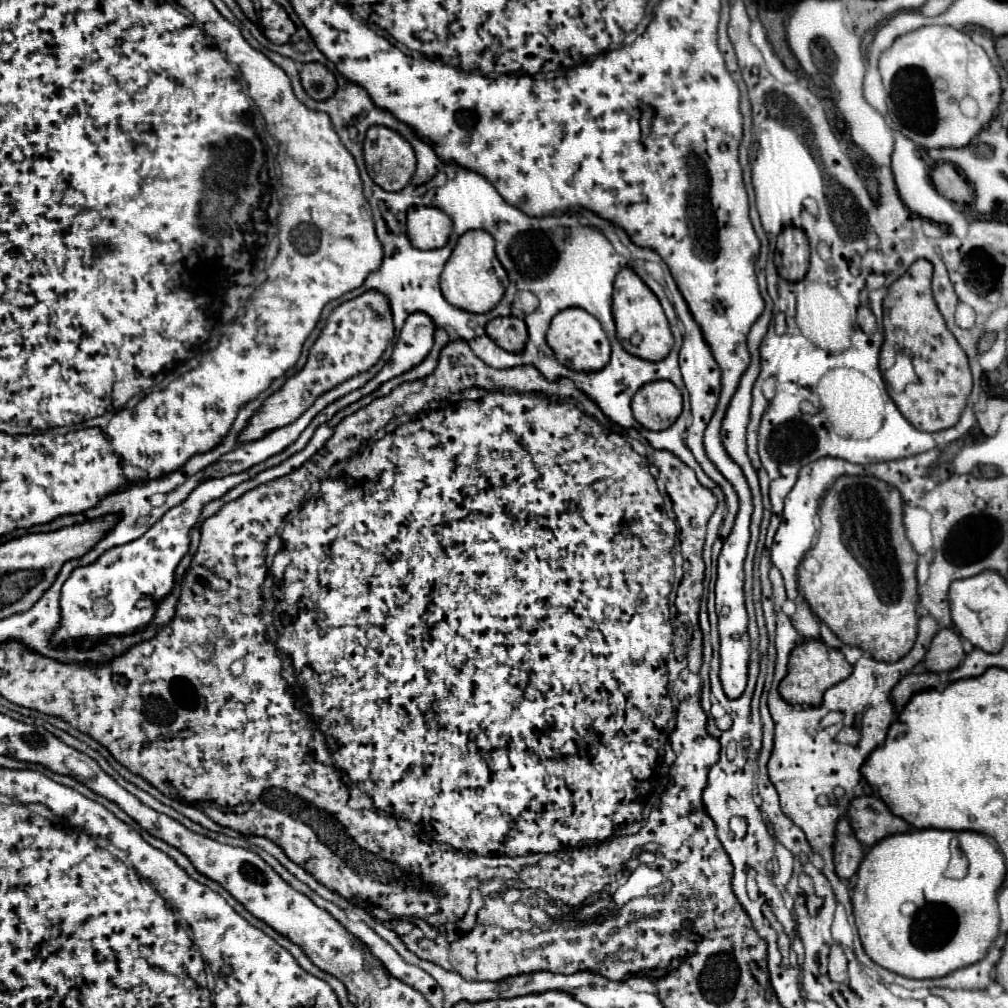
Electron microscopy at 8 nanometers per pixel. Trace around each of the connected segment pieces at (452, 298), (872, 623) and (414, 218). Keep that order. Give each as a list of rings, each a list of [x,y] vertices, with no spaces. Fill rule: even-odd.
[[[468,231],[464,233],[458,243],[456,249],[452,251],[442,277],[440,277],[440,289],[444,299],[458,307],[464,309],[468,313],[488,313],[492,311],[500,299],[504,297],[504,283],[496,273],[496,251],[494,251],[494,237],[486,231]]]
[[[842,475],[836,479],[832,489],[822,499],[820,507],[820,533],[816,545],[806,553],[816,561],[816,571],[806,565],[798,567],[798,589],[808,601],[812,613],[818,615],[846,645],[858,647],[870,653],[876,661],[894,663],[902,659],[914,645],[918,635],[918,593],[916,593],[916,561],[918,553],[908,543],[904,529],[904,501],[898,489],[876,479],[876,477],[850,477]],[[866,563],[874,565],[874,579]]]
[[[438,207],[408,209],[408,239],[416,249],[444,247],[452,231],[450,217]]]

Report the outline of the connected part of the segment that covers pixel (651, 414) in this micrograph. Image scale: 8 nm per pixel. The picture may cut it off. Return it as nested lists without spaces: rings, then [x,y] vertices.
[[[672,381],[646,383],[636,391],[632,411],[642,427],[650,431],[668,429],[682,413],[682,393]]]

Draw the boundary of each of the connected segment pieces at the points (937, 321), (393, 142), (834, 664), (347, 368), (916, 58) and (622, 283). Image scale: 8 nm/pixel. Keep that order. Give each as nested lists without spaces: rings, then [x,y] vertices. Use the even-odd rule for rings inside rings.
[[[918,259],[888,287],[884,299],[884,347],[898,347],[912,359],[920,383],[911,383],[902,393],[890,393],[898,411],[920,431],[942,431],[958,423],[972,391],[968,357],[948,331],[944,317],[932,297],[932,263]]]
[[[370,127],[364,139],[364,161],[370,179],[384,191],[400,191],[410,183],[416,157],[408,141],[388,127]]]
[[[804,641],[794,647],[790,655],[790,669],[786,679],[780,685],[780,695],[790,705],[810,705],[818,707],[822,703],[822,695],[828,687],[844,681],[852,673],[852,665],[846,661],[842,651],[828,647],[824,641]]]
[[[366,291],[364,295],[354,297],[336,307],[330,313],[320,337],[312,345],[304,369],[290,377],[278,393],[264,401],[264,407],[250,419],[250,425],[240,433],[240,441],[256,441],[258,437],[262,437],[262,433],[266,433],[266,429],[276,429],[288,425],[290,421],[296,421],[322,393],[334,389],[336,385],[344,383],[346,379],[358,373],[368,371],[382,357],[392,337],[392,313],[382,293]]]
[[[950,25],[920,27],[898,37],[894,45],[880,55],[880,75],[894,103],[900,131],[926,149],[966,147],[990,125],[1002,101],[1000,75],[986,51],[966,33]],[[964,97],[976,99],[978,115],[968,117],[960,111]]]
[[[624,267],[616,281],[614,281],[614,303],[612,303],[612,315],[616,321],[616,335],[618,341],[622,343],[622,347],[640,359],[646,361],[662,361],[672,345],[674,345],[674,337],[670,333],[670,325],[668,319],[664,315],[664,309],[660,305],[660,301],[654,297],[654,293],[650,289],[646,289],[646,285],[642,283],[642,279],[632,271],[632,267]],[[632,333],[640,333],[642,335],[642,343],[640,345],[632,345],[630,337]]]

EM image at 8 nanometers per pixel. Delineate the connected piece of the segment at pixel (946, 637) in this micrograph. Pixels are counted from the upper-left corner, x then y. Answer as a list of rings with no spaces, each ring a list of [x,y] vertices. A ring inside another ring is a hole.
[[[940,629],[928,649],[924,663],[928,671],[940,673],[940,671],[956,669],[964,659],[964,655],[966,653],[962,649],[960,635],[954,629]]]

